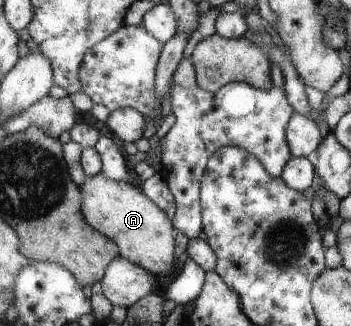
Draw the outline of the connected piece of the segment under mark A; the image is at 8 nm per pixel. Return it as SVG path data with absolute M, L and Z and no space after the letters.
M103 172L97 176L85 176L80 186L83 213L97 232L110 237L120 248L120 256L133 264L141 265L157 277L174 274L175 226L172 219L158 205L153 204L139 188L125 181L109 180Z

